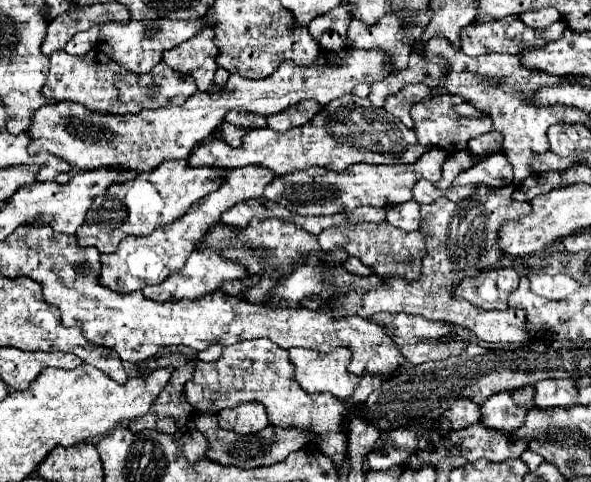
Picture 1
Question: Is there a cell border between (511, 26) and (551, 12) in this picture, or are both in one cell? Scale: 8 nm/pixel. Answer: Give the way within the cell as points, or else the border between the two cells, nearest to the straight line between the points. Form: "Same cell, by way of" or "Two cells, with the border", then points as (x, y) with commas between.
Two cells, with the border (519, 16), (519, 19), (525, 25), (540, 30), (545, 30), (549, 25), (561, 20)

